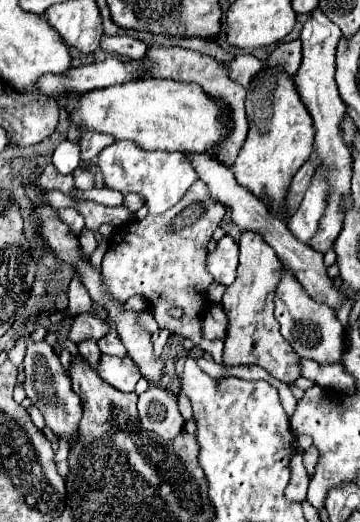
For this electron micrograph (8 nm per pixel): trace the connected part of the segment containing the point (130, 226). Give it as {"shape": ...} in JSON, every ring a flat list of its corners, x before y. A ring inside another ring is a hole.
{"shape":[[197,181,187,191,187,195,165,215,147,215,141,221,131,221,119,227,111,235,109,249,103,255,101,263,107,291,115,295,115,299,127,301,133,295,143,295,149,301,149,309,155,313,159,327,167,327,171,329,171,333,189,337,201,349,209,351,217,363,223,361,223,341,201,339,201,319,205,315,207,289,213,283,211,273,205,269,207,243,211,241,213,231,223,221,223,215,225,207,217,199,211,199,203,181],[191,205,201,205,203,215,187,227,171,231,171,221],[171,307,185,309,185,315,181,319,169,317,167,311]]}

